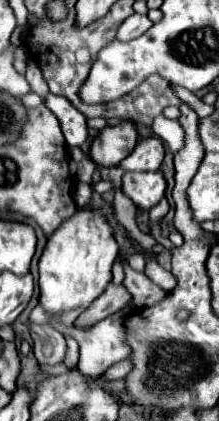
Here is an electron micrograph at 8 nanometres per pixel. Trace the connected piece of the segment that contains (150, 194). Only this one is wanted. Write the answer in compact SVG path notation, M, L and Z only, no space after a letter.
M160 171L146 173L124 173L122 191L128 195L138 209L152 209L160 203L166 191L166 181Z

